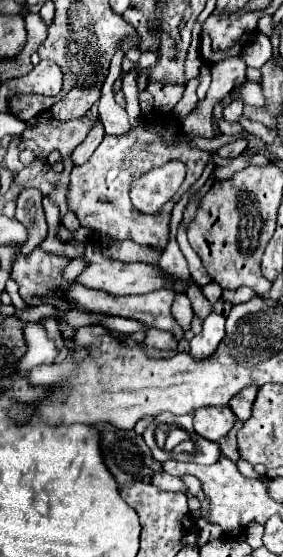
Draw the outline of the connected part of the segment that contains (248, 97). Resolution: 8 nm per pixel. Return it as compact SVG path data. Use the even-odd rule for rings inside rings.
M246 81L246 85L242 87L242 99L246 105L256 105L256 107L264 107L266 105L266 99L262 95L262 89L258 83L252 83L252 81Z

